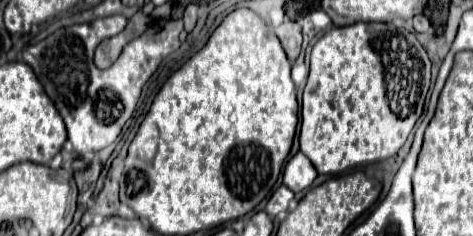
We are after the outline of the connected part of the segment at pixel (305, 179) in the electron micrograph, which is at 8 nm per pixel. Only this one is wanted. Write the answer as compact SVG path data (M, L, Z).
M301 151L287 161L285 171L283 171L283 183L293 193L307 191L311 187L311 183L315 181L315 177L317 177L317 171L315 171L313 163Z

